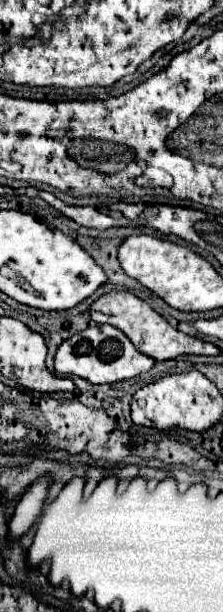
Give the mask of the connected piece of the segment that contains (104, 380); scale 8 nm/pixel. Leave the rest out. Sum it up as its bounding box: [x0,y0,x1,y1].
[54,324,154,384]

